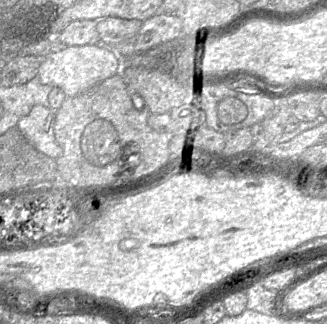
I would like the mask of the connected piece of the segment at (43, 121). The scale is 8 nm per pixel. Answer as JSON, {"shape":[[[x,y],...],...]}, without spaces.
{"shape":[[[38,104],[19,119],[16,127],[38,151],[57,159],[62,155],[62,148],[55,139],[54,120],[55,111]]]}

